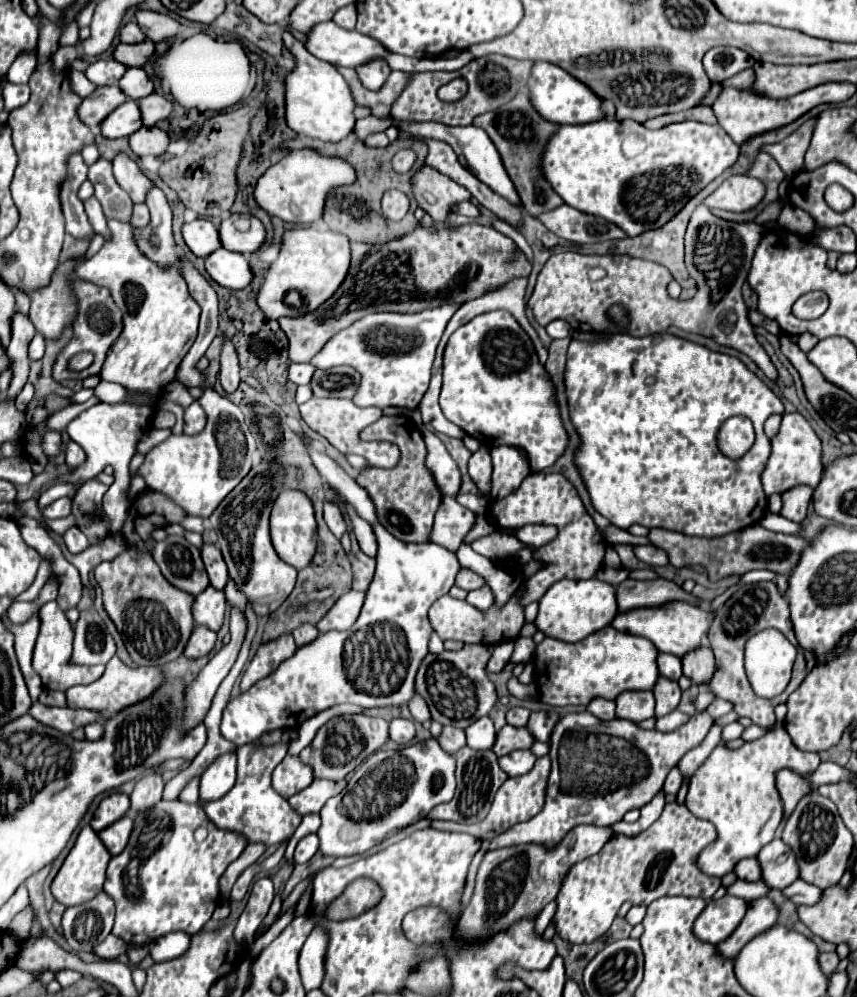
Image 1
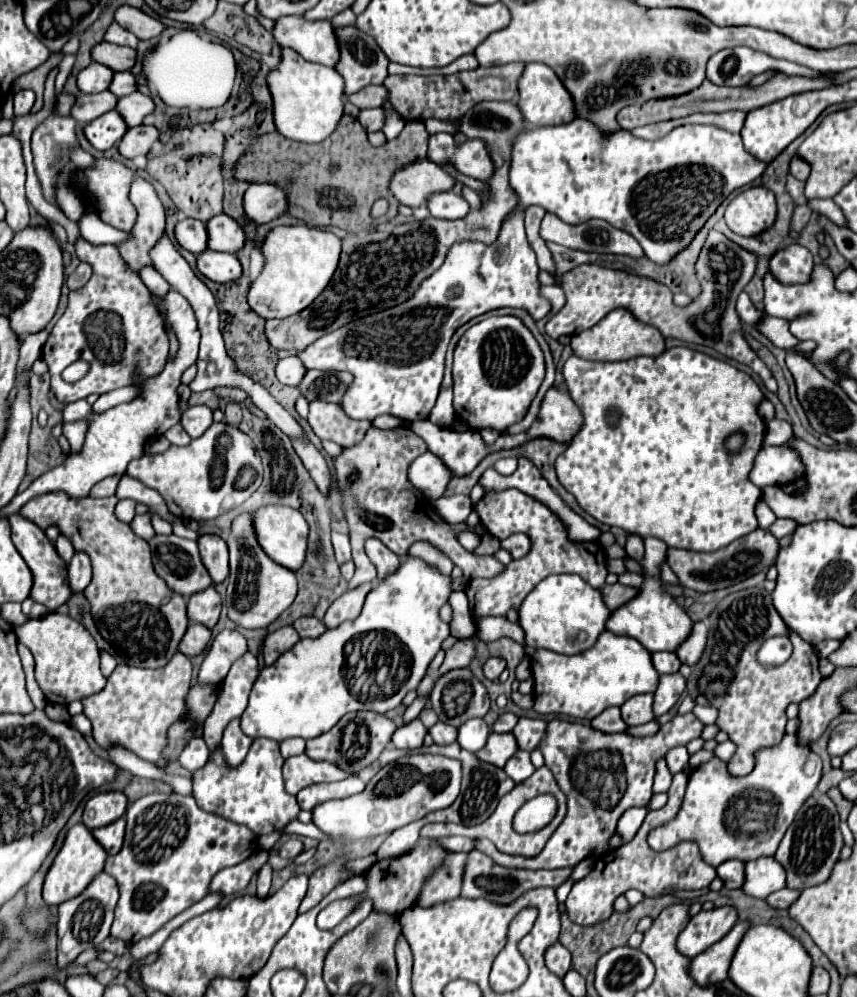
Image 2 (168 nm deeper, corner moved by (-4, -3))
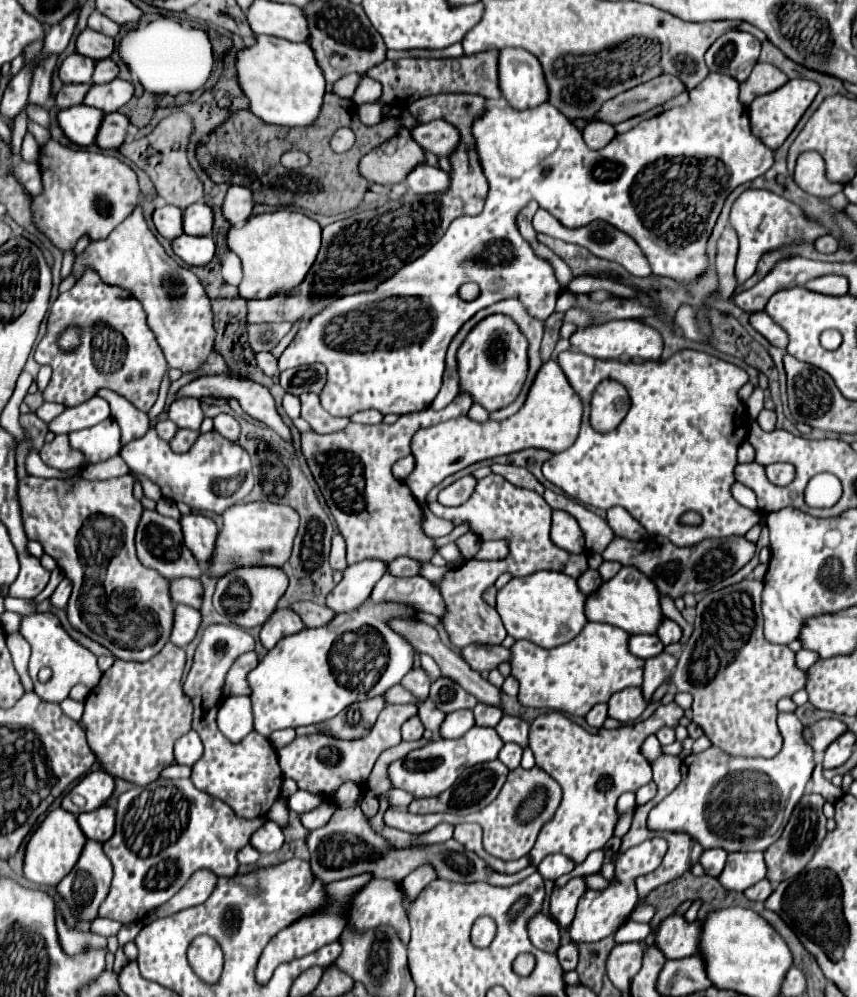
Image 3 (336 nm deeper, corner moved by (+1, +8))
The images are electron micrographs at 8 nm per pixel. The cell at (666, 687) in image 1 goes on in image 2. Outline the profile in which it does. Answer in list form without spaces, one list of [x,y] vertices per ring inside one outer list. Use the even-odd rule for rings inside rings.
[[[677,672],[677,674],[667,674],[659,678],[659,686],[655,690],[655,702],[653,702],[653,712],[659,718],[661,714],[665,714],[683,694],[685,690],[685,678]]]

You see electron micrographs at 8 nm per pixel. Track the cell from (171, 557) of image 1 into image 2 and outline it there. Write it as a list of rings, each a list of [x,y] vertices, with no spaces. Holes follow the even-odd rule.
[[[171,534],[171,536],[155,536],[153,540],[149,540],[149,546],[153,552],[153,566],[155,566],[157,574],[167,582],[167,586],[171,590],[179,592],[181,596],[189,598],[189,596],[197,594],[197,592],[201,592],[213,584],[211,576],[207,574],[201,558],[199,558],[197,542]]]

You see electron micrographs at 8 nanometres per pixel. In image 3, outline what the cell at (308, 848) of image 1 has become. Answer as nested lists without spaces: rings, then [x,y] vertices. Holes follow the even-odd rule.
[[[264,821],[258,831],[250,837],[250,845],[256,847],[260,853],[272,853],[278,851],[284,843],[284,833],[274,821]]]

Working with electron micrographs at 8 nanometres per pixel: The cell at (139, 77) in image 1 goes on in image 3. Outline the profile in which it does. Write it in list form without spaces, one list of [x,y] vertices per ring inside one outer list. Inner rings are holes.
[[[100,59],[94,65],[94,75],[92,75],[92,83],[108,83],[112,79],[116,79],[118,75],[118,67],[112,59]]]

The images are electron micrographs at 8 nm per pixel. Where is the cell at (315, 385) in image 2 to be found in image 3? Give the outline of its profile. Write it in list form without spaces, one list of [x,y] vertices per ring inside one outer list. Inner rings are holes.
[[[310,365],[306,369],[296,367],[296,369],[286,369],[280,373],[280,385],[284,387],[286,393],[292,393],[300,397],[306,391],[320,393],[326,383],[326,369],[322,365]]]

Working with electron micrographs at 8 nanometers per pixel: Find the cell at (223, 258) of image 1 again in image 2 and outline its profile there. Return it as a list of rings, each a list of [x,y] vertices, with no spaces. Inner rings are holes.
[[[205,250],[203,254],[199,254],[197,268],[205,278],[219,284],[235,282],[243,274],[241,262],[235,254],[225,254],[225,252],[215,252],[215,250]]]

